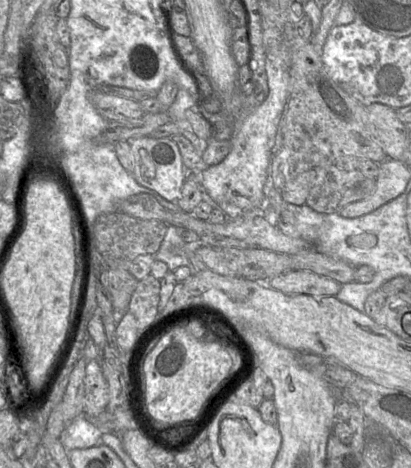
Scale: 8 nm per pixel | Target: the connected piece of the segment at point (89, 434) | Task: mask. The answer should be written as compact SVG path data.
M83 416L74 419L63 431L60 441L67 451L103 445L103 432Z

